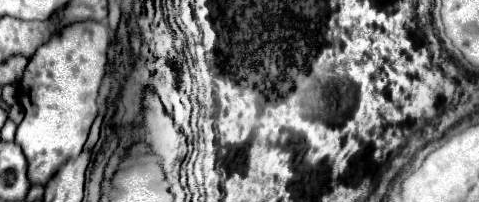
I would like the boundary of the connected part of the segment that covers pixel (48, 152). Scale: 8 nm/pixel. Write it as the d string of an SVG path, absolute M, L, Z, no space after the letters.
M86 21L70 25L70 29L62 31L62 37L50 37L50 41L28 61L24 77L18 83L18 93L24 101L20 103L24 119L16 129L16 143L28 159L31 186L45 186L68 159L80 155L96 117L96 97L108 63L108 45L110 29L102 23Z

